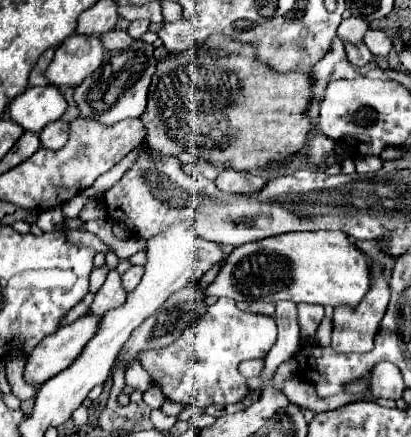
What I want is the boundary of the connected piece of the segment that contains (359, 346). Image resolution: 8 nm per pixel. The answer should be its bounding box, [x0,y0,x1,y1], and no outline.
[332,262,390,354]

